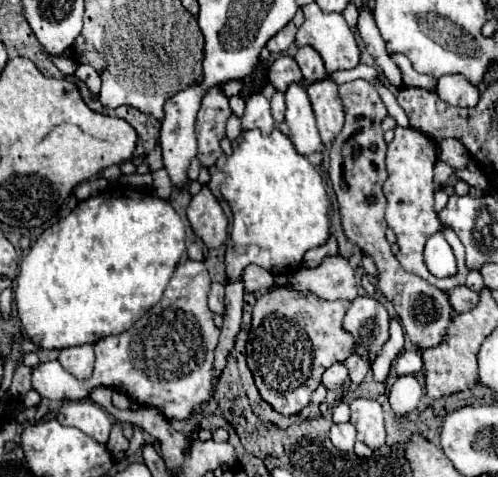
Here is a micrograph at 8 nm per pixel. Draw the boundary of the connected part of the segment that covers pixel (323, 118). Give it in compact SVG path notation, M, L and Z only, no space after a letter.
M322 79L308 87L308 97L316 115L318 133L324 145L330 145L332 139L340 133L344 125L344 105L338 95L338 83L332 79Z

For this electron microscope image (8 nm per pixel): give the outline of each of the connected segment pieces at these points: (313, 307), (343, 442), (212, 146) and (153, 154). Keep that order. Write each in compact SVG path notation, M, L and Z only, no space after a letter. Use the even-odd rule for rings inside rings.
M248 265L244 269L242 283L246 293L264 293L252 309L252 329L246 347L256 387L262 399L282 415L300 413L310 403L314 389L320 385L322 373L332 363L348 359L356 349L356 339L342 327L350 303L342 299L326 301L312 291L298 291L290 285L274 287L272 273L258 265ZM290 321L298 327L290 327ZM306 339L310 343L306 343Z
M350 423L332 425L332 429L330 429L330 441L340 451L352 451L354 443L356 443L356 429L354 429L354 425L350 425Z
M214 87L210 89L210 93L206 93L206 97L202 99L202 107L198 111L196 117L196 139L198 139L198 159L202 167L212 167L216 163L216 159L222 155L222 147L220 147L220 139L226 133L226 121L232 115L230 107L228 107L228 97L222 93L222 87Z
M156 143L156 147L146 155L146 163L150 165L150 171L156 171L156 169L162 169L162 167L164 167L164 163L162 163L162 152L158 143Z

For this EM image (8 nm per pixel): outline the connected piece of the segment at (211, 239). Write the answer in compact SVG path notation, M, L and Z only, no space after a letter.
M206 185L192 197L188 205L188 221L194 235L202 239L208 249L218 249L228 237L228 219Z

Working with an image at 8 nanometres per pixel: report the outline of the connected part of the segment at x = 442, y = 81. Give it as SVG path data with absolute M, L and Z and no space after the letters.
M442 75L438 79L436 93L450 105L456 107L472 107L480 99L480 87L468 81L464 75Z

